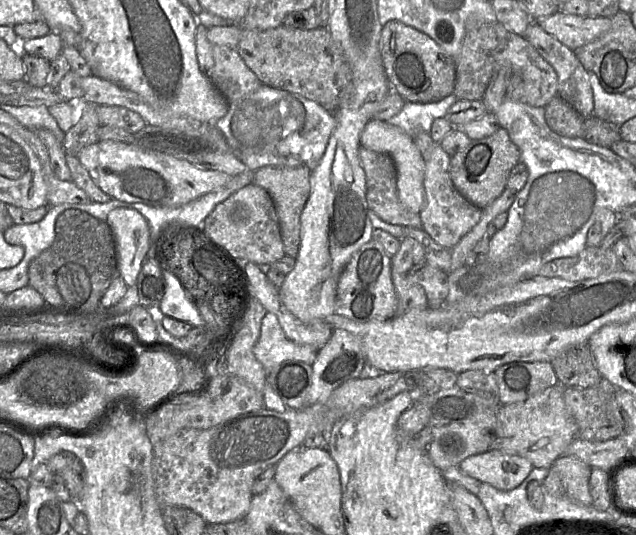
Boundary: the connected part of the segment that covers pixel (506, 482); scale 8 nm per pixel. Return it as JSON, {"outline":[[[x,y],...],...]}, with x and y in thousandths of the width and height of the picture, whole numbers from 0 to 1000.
{"outline":[[[781,839],[741,850],[722,873],[731,886],[786,918],[814,910],[840,875],[830,858]]]}

